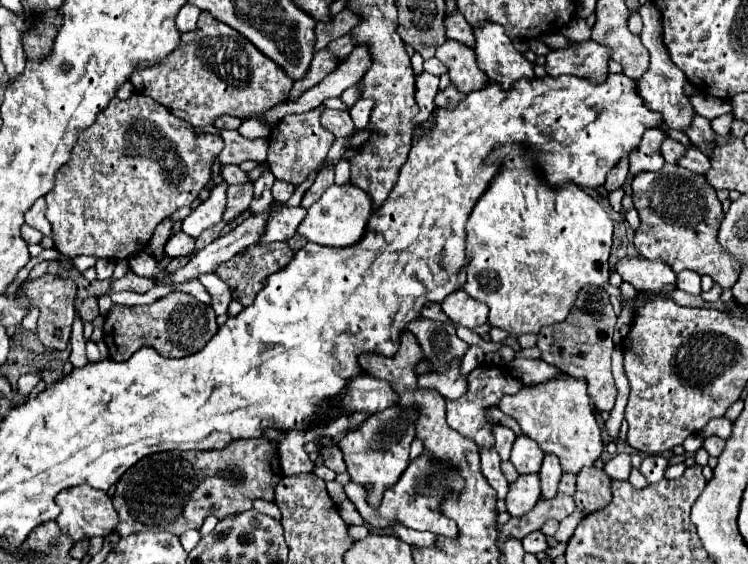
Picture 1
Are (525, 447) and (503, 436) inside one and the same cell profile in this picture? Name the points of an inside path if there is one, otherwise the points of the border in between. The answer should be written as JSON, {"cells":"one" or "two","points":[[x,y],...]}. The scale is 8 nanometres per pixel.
{"cells":"two","points":[[509,461],[511,456],[511,449],[514,440],[517,438],[517,436]]}

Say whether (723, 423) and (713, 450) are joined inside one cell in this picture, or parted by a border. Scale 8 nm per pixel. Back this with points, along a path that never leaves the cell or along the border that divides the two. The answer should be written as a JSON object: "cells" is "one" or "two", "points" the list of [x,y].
{"cells":"two","points":[[704,439],[709,438],[710,436],[717,436],[726,441]]}

